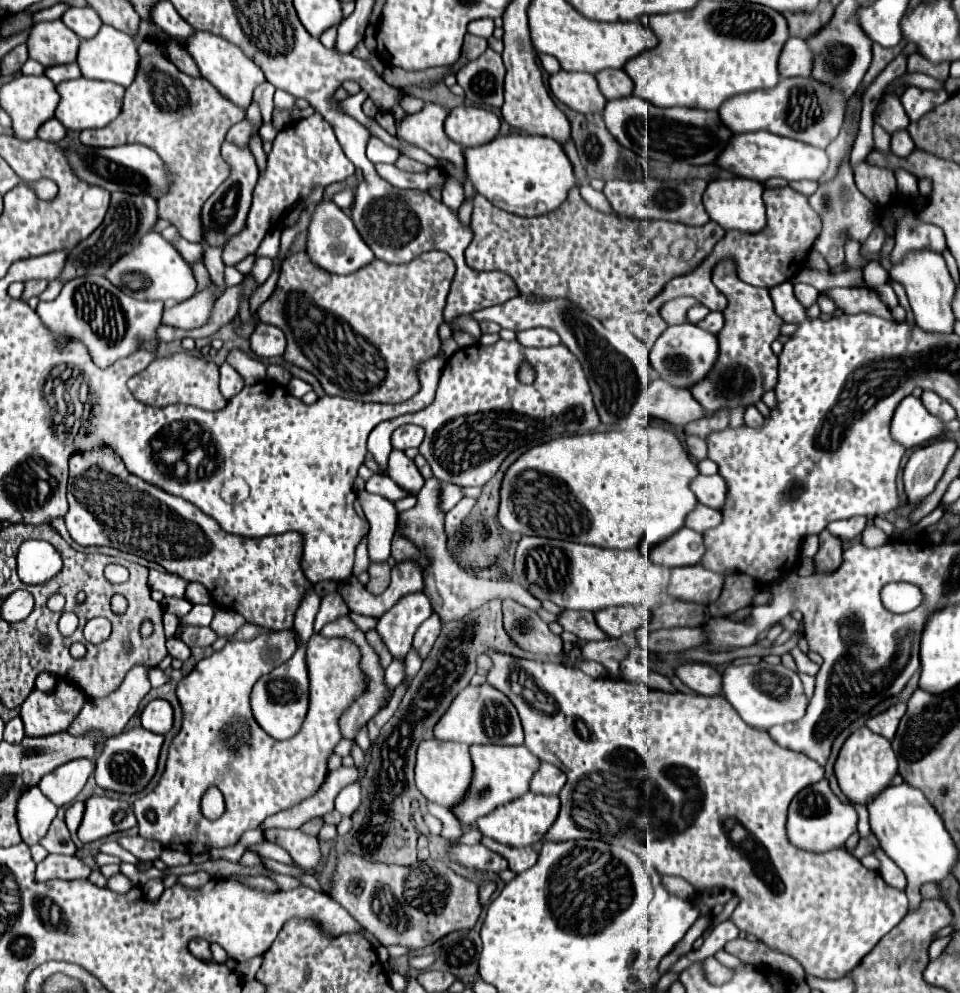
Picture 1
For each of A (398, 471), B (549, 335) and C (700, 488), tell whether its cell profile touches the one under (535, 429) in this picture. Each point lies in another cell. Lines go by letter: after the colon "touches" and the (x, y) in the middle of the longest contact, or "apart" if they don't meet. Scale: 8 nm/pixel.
A: touches (387, 463)
B: touches (536, 347)
C: apart

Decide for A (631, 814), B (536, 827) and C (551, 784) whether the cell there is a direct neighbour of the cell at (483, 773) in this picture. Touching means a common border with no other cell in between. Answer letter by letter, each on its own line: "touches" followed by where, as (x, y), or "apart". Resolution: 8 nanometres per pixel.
A: touches (531, 752)
B: touches (499, 805)
C: touches (533, 775)

